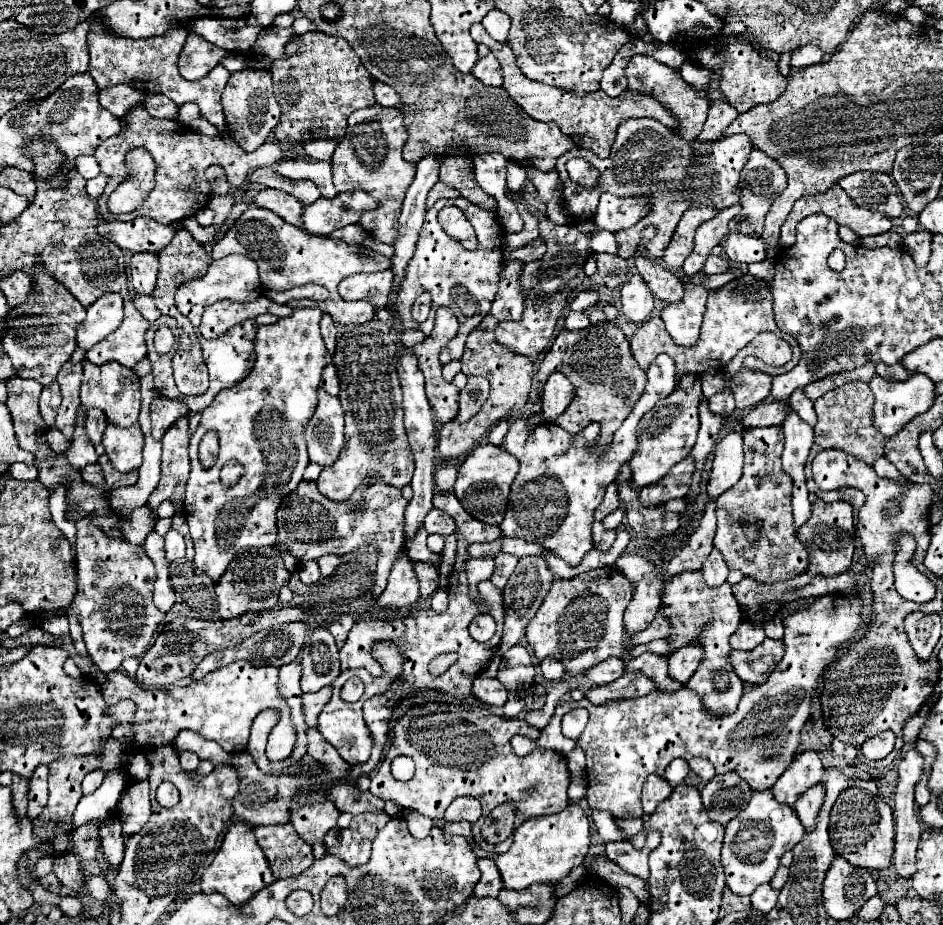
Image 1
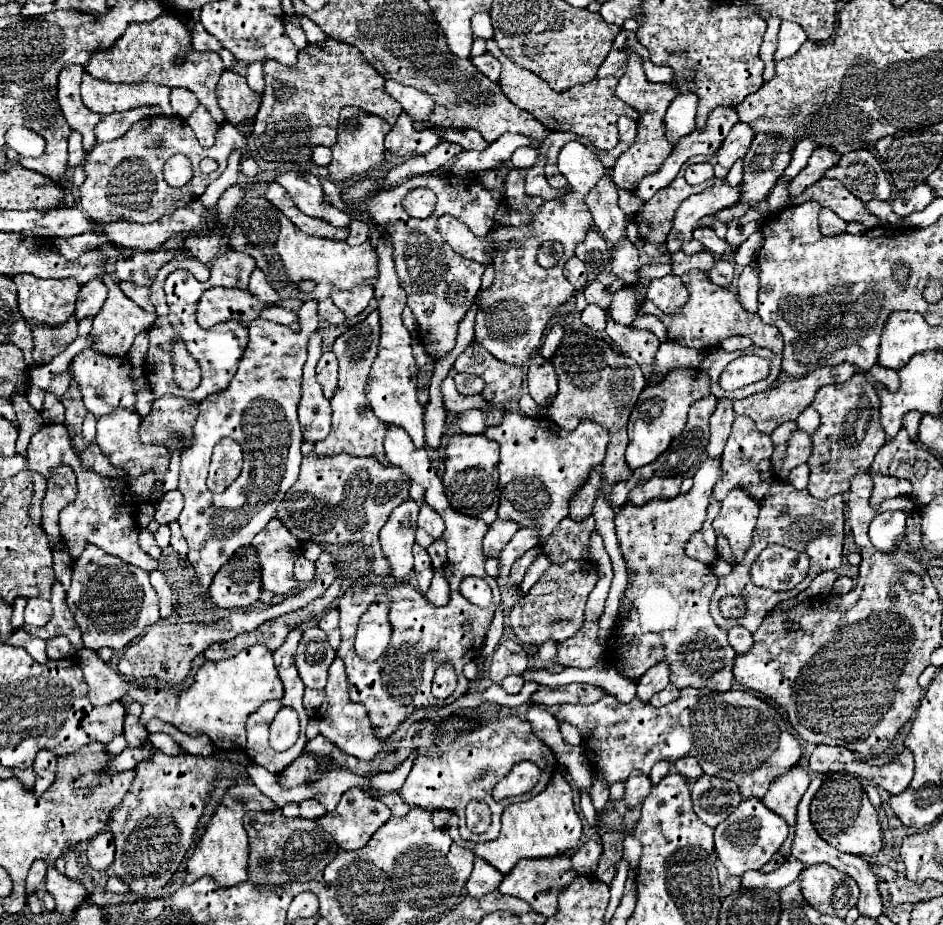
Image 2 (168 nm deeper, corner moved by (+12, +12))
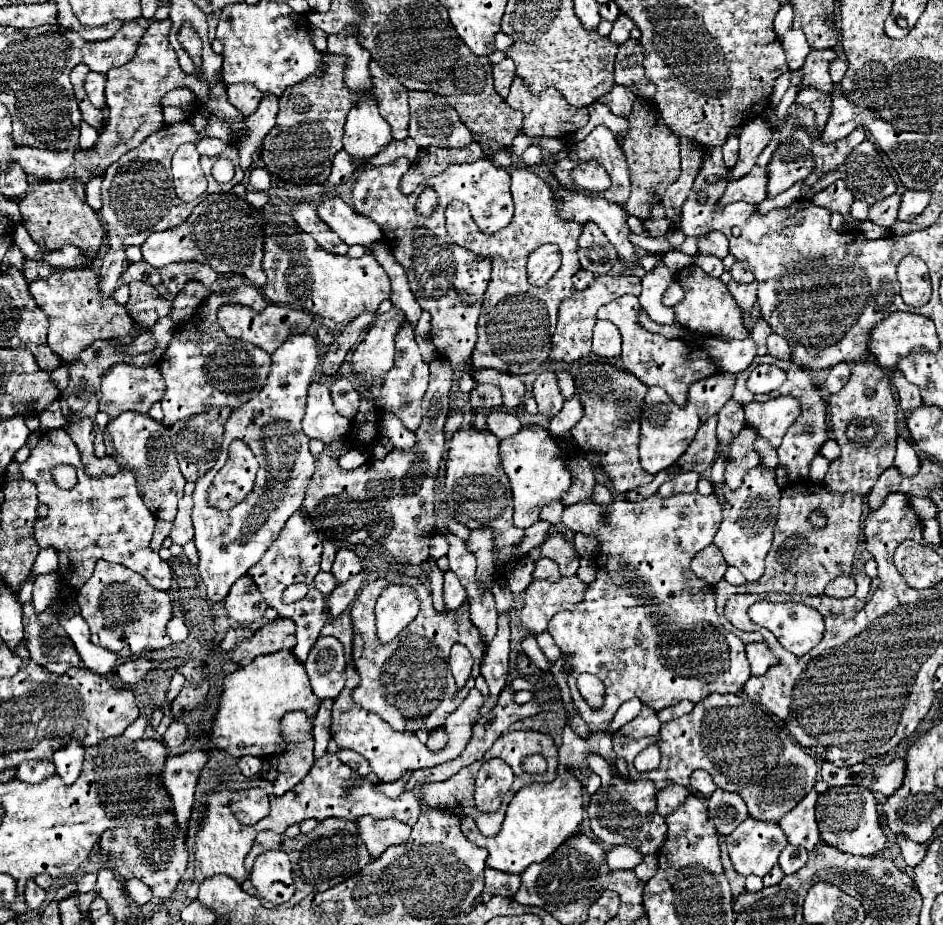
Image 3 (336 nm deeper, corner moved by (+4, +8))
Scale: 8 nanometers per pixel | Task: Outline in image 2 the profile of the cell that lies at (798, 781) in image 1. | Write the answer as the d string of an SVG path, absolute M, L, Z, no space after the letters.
M794 766L788 774L780 776L780 780L776 780L770 786L768 794L762 798L764 806L770 808L772 812L776 812L778 816L782 816L790 826L790 834L778 850L784 858L791 853L794 826L796 826L796 808L798 808L800 796L804 796L804 792L808 788L808 784L810 784L808 772L802 766Z

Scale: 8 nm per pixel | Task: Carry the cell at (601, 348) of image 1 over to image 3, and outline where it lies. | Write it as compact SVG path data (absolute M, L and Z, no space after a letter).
M578 362L580 368L576 368L576 376L574 376L574 384L576 384L576 396L580 398L582 406L584 406L584 414L580 418L580 422L576 422L576 426L570 430L576 446L580 450L598 450L602 452L602 468L608 474L608 478L614 484L614 490L618 492L628 492L634 490L638 486L646 486L652 480L652 474L644 472L644 468L638 462L638 436L640 436L640 412L642 412L642 404L644 404L644 396L648 392L648 386L642 384L632 372L614 368L608 362Z

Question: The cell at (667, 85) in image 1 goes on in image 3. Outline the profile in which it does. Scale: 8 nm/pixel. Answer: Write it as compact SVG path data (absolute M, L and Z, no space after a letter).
M636 96L628 122L632 124L632 130L628 132L626 138L620 140L622 152L628 160L628 170L632 180L632 192L626 204L626 212L644 220L650 214L650 206L660 202L664 190L680 176L678 136L672 134L672 130L662 122L662 116L660 116L660 110L656 110L656 104L642 96Z

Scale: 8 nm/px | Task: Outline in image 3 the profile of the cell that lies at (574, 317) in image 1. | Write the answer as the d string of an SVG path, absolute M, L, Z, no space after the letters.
M578 270L578 272L574 274L574 278L572 278L576 290L586 290L592 280L594 280L594 274L592 274L592 272L586 272L586 270Z

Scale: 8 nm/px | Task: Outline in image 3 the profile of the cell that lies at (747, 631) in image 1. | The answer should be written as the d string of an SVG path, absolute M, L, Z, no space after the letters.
M764 642L746 644L746 654L748 654L748 662L752 666L752 674L764 674L768 670L768 666L774 664L774 656Z

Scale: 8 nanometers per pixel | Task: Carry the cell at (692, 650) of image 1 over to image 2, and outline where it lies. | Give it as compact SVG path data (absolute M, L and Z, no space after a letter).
M658 662L656 666L652 666L652 668L638 680L638 684L636 684L636 688L638 688L636 696L640 698L640 702L646 704L646 702L650 702L650 698L652 698L656 692L664 690L668 682L670 682L670 680L668 680L668 664Z

